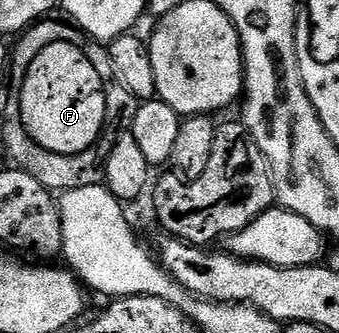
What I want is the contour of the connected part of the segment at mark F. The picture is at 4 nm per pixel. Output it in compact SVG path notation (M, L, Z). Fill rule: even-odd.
M68 42L49 44L32 64L20 92L20 116L29 136L41 148L64 156L83 156L104 133L106 89L85 52Z

